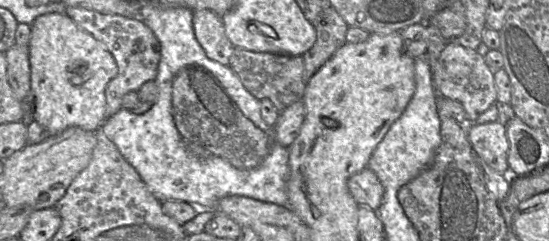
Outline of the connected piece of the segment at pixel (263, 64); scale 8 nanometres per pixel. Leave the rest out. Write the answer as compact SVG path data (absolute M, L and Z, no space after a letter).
M235 47L230 57L229 66L255 98L260 101L269 99L280 113L291 104L303 99L307 84L304 81L304 59L302 56L254 52Z

